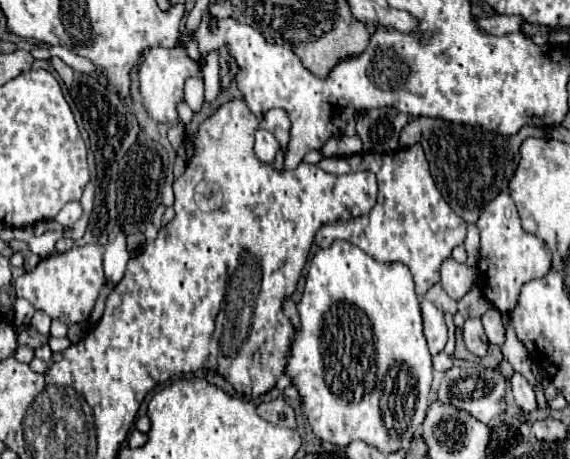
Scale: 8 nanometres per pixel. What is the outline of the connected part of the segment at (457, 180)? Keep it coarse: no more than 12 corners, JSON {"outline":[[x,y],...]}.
{"outline":[[418,117],[432,179],[466,223],[508,189],[528,137]]}

